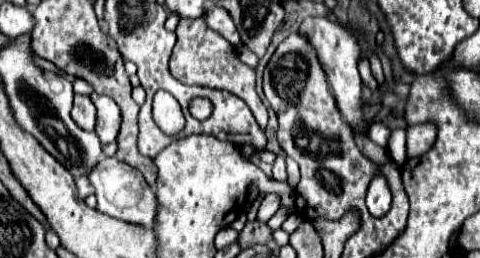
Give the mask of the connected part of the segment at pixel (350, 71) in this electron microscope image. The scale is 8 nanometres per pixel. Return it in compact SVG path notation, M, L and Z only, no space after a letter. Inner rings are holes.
M306 17L298 29L298 33L302 37L308 39L308 43L316 49L318 61L322 63L322 69L328 77L328 83L332 87L332 93L338 101L338 109L344 115L344 119L354 127L366 133L368 125L362 119L362 111L360 111L360 75L358 75L358 59L360 59L360 47L356 43L356 39L352 37L352 33L342 27L336 25L324 17Z

